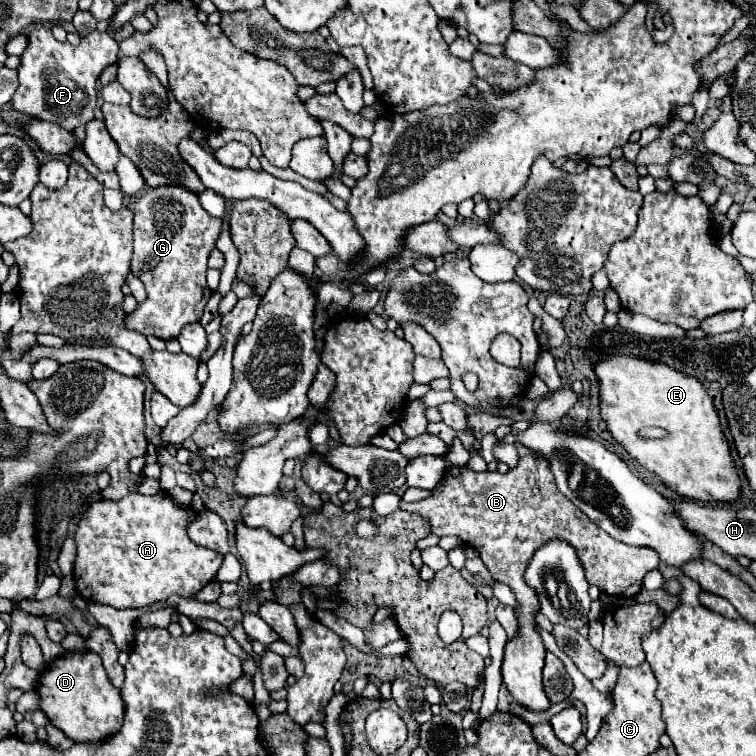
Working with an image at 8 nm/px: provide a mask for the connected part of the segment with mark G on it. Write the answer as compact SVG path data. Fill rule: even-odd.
M157 187L149 189L127 207L135 219L135 243L131 271L143 281L147 301L125 317L125 325L143 335L155 335L169 341L179 335L187 323L197 323L211 297L205 283L207 259L221 233L221 219L207 215L199 203L199 195L185 187Z

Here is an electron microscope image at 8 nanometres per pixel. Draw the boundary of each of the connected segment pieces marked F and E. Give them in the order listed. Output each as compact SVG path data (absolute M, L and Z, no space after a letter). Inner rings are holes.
M47 27L33 29L17 67L19 87L11 97L11 107L29 117L51 121L67 131L85 125L93 119L97 103L97 81L103 69L115 63L117 53L119 41L109 31L101 33L95 29L91 35L83 37L79 45L71 45L69 41L57 41Z
M613 355L605 361L595 363L595 375L599 379L601 419L605 421L609 433L649 473L657 475L669 489L683 495L685 499L709 501L709 503L715 503L715 501L735 503L739 499L739 477L733 467L729 443L721 431L719 417L717 417L711 397L707 395L705 387L695 377L675 371L673 367L663 365L663 363L651 363L651 361L627 357L627 355ZM645 427L659 427L667 431L667 435L659 439L641 439L637 431Z

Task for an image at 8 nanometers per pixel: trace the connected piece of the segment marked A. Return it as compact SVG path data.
M159 491L151 497L129 493L121 501L99 499L91 503L87 513L79 521L79 529L75 533L77 559L73 579L77 585L77 593L87 601L97 601L115 609L149 607L153 603L167 601L171 595L181 595L187 599L193 597L203 585L213 581L217 569L223 563L223 555L213 549L195 545L189 539L185 525L191 517L193 511L189 507L179 507L177 503L173 503L167 491Z

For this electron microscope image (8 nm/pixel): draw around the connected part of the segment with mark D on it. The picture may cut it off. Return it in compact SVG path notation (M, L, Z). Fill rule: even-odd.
M65 651L55 657L45 673L39 675L35 691L39 695L39 709L45 717L75 743L101 741L121 729L123 699L119 689L109 683L101 659L93 651Z

